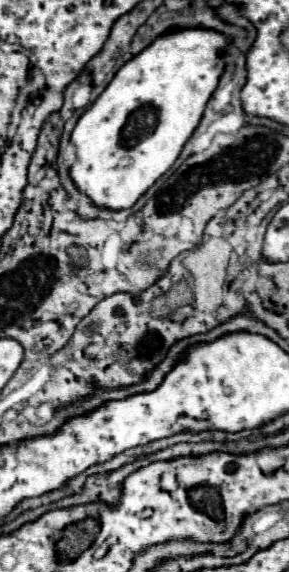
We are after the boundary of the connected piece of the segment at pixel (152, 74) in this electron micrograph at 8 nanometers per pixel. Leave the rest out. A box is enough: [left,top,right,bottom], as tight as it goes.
[70,29,228,209]

